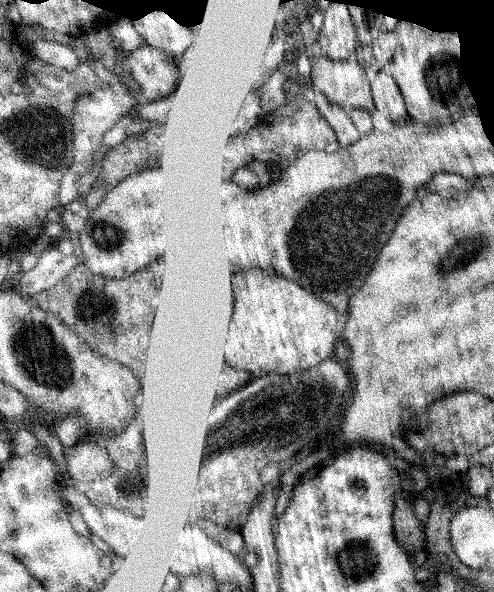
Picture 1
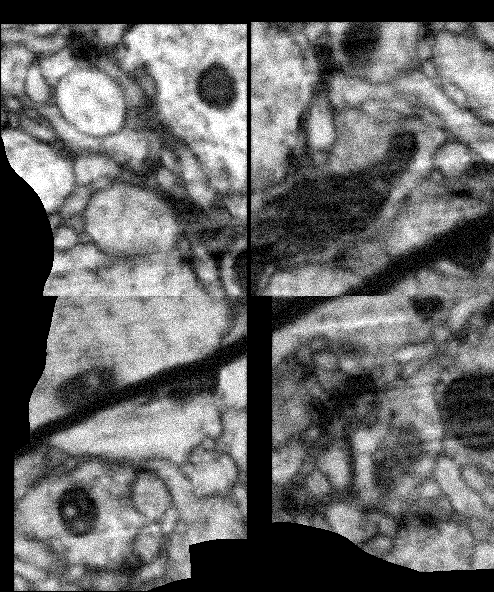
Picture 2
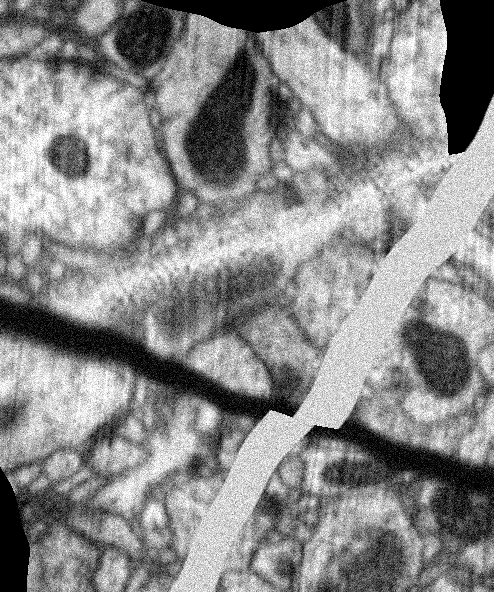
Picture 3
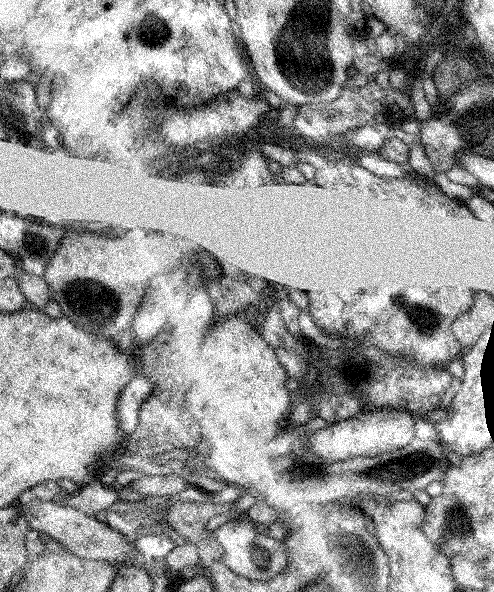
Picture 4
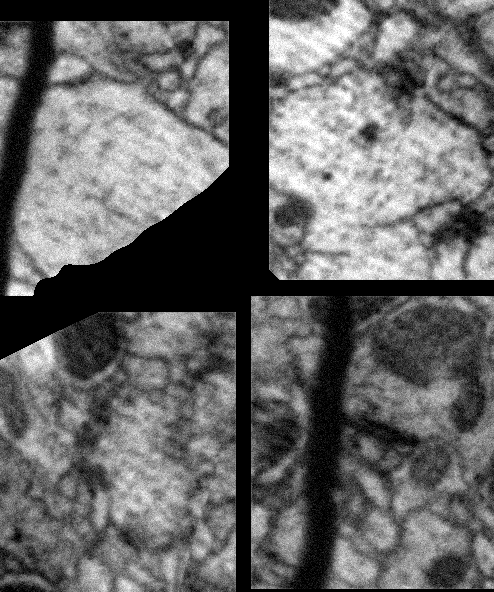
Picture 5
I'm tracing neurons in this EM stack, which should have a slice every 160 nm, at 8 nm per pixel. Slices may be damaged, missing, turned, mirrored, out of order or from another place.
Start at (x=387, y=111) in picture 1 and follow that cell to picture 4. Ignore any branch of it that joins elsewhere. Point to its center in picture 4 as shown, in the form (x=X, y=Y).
(x=130, y=587)

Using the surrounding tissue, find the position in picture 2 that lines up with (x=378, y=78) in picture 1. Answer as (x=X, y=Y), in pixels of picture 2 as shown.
(x=162, y=509)

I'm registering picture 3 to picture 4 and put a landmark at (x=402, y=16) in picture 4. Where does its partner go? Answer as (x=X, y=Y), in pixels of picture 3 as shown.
(x=324, y=97)

